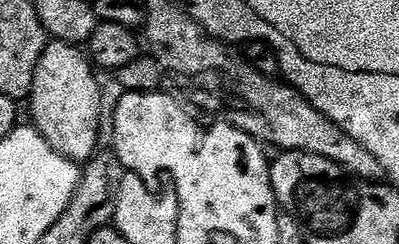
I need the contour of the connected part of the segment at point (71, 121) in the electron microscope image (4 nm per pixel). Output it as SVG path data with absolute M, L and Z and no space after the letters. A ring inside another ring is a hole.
M52 40L44 47L42 58L34 70L34 86L30 97L31 123L42 134L42 138L46 138L46 142L50 142L54 150L58 150L58 154L62 154L68 160L73 160L78 165L91 160L101 147L100 84L96 81L95 74L97 75L91 59L77 45L64 44L61 40Z

